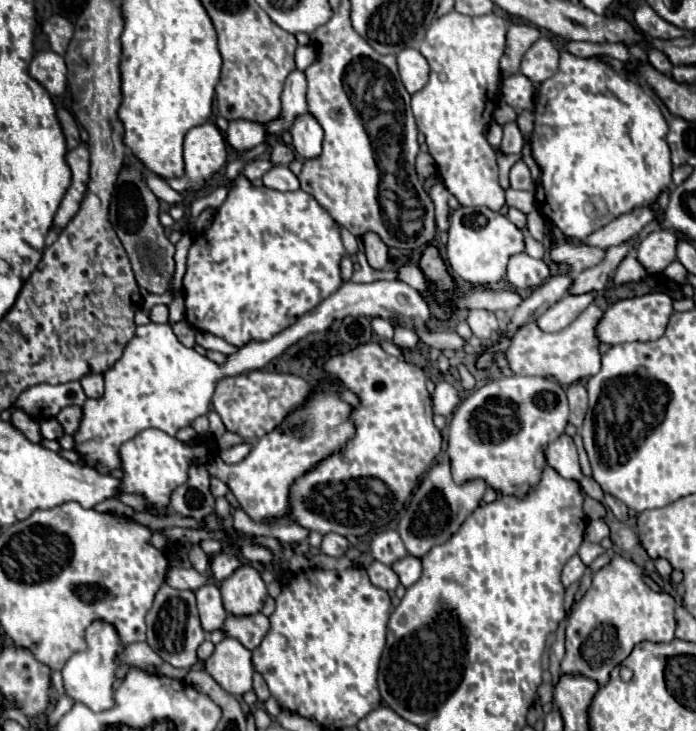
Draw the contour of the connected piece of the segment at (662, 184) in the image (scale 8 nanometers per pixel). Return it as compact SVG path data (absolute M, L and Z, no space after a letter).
M562 50L556 74L550 80L542 82L542 86L540 86L534 116L536 116L536 120L534 120L534 132L532 132L530 142L532 142L532 156L540 166L540 182L538 182L538 188L536 188L536 208L546 220L554 222L554 226L558 226L566 238L584 240L590 232L596 232L598 228L610 224L612 220L616 220L622 214L632 212L634 208L648 206L652 210L658 210L658 198L672 182L670 148L668 148L668 142L666 142L668 124L666 124L666 118L664 118L662 110L658 108L658 104L652 100L652 96L638 82L616 74L612 68L608 68L606 64L602 64L596 58L576 58L576 56L568 54L566 50Z

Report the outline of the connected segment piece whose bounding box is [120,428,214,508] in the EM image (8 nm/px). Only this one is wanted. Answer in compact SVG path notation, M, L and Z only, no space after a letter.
M156 428L142 430L140 434L130 438L128 442L124 442L120 448L122 472L124 472L122 490L132 492L132 494L144 494L152 506L164 508L170 504L170 492L178 484L186 482L186 472L188 472L190 464L200 462L200 460L202 460L202 464L206 464L214 456L212 450L214 450L212 440L200 440L200 442L196 440L196 442L184 444L184 442L176 440L174 436L168 436L162 430L156 430Z

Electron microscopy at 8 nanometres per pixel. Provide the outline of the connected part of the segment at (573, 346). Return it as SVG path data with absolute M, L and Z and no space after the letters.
M590 304L570 326L560 332L546 334L536 324L526 324L518 328L512 336L512 344L504 354L514 374L520 376L556 376L556 380L564 386L570 386L582 378L594 376L600 368L598 354L598 338L594 336L594 320L602 316L602 310L596 304Z

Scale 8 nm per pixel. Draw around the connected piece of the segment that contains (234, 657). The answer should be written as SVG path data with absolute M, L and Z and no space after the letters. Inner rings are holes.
M224 638L216 644L212 656L204 662L206 672L232 696L252 690L252 652L242 648L238 640Z

